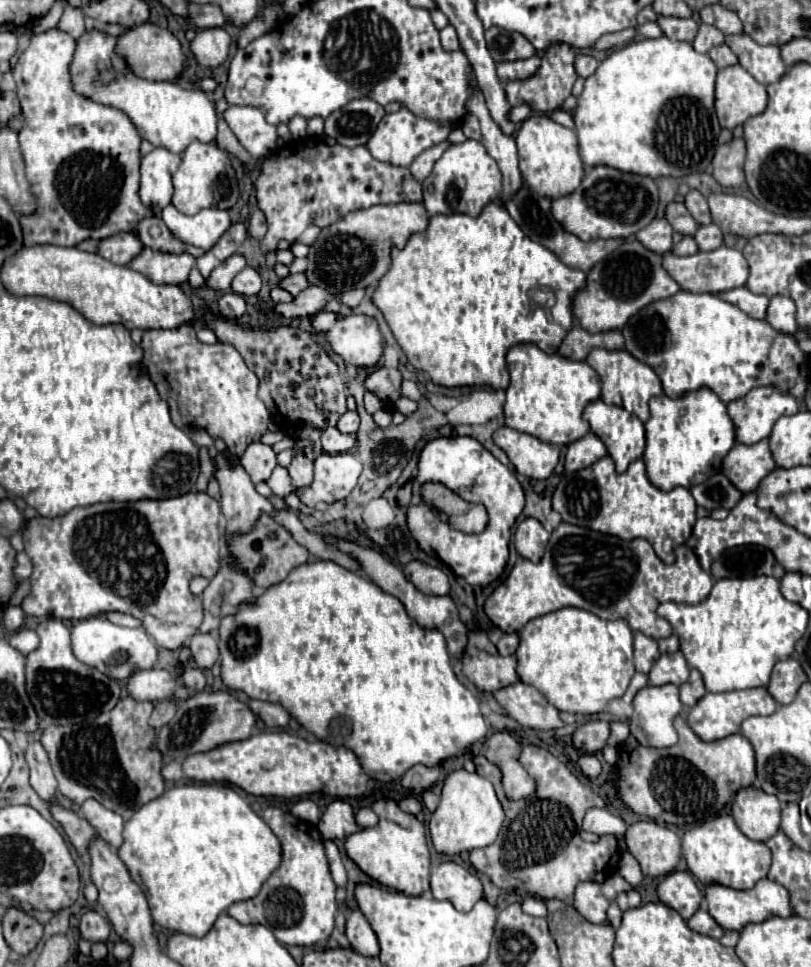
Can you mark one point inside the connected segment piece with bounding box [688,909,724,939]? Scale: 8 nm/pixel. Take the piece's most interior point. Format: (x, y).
(702, 923)

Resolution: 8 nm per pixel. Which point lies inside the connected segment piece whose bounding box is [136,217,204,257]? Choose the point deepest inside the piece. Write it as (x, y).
(153, 233)

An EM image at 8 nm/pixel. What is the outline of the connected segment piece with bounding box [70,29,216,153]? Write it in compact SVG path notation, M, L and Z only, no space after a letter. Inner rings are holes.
M92 29L84 31L82 37L76 41L74 61L70 65L72 87L76 93L90 97L96 103L116 107L124 111L130 121L136 125L142 139L150 141L154 147L166 147L172 153L182 153L192 139L202 143L212 143L216 139L216 111L210 97L200 89L184 89L176 83L158 83L148 81L130 71L130 93L126 85L120 85L122 79L122 61L116 59L106 49L116 49L112 35ZM116 83L116 85L112 85Z

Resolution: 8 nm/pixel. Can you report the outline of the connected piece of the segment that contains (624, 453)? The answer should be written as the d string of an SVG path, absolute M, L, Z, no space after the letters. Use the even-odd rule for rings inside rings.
M596 399L596 401L588 403L588 407L584 409L584 419L590 423L592 433L596 433L602 439L602 443L606 445L608 455L614 459L618 473L624 473L632 461L636 461L636 459L642 457L644 445L646 445L644 423L636 415L624 411L624 407L606 405L604 401Z

